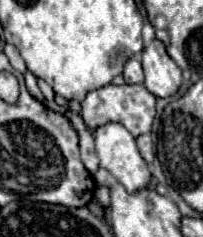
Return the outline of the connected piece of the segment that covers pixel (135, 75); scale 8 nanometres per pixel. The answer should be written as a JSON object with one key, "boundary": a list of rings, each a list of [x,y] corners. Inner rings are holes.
{"boundary":[[[130,58],[124,66],[124,80],[126,84],[140,84],[144,80],[144,72],[142,72],[142,64],[136,58]]]}

